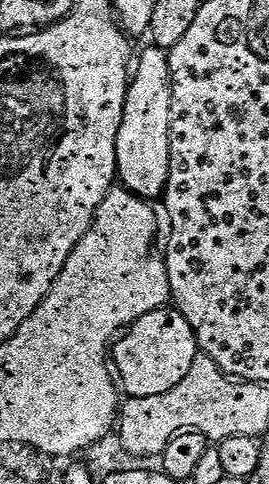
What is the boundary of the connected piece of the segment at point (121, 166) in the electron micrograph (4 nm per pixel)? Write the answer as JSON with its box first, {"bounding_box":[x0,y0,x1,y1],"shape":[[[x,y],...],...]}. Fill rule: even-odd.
{"bounding_box":[116,44,172,199],"shape":[[[146,44],[142,51],[137,51],[136,65],[132,70],[130,87],[126,89],[124,112],[120,120],[120,132],[116,132],[117,177],[121,185],[128,187],[142,198],[157,199],[165,191],[168,172],[170,171],[170,113],[172,112],[172,82],[168,53],[163,47]]]}

